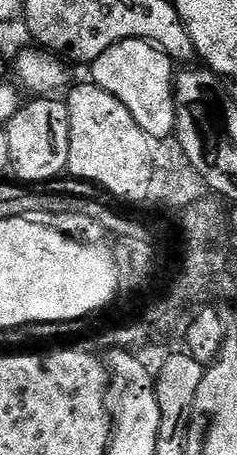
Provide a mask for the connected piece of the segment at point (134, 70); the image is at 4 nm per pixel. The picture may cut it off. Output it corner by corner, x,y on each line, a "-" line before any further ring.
123,40
106,54
102,54
90,65
91,83
97,84
106,94
112,94
134,114
134,122
142,126
142,130
153,142
160,142
173,135
176,130
176,94
177,69
161,48
147,40

